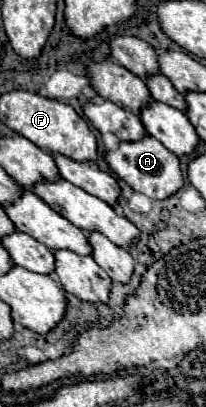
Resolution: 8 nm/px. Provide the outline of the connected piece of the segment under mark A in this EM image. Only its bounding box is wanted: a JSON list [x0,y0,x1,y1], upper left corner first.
[107,135,183,199]

